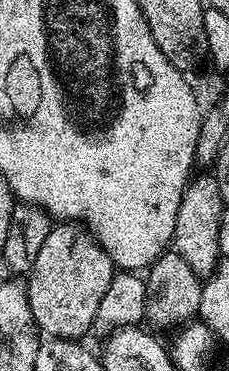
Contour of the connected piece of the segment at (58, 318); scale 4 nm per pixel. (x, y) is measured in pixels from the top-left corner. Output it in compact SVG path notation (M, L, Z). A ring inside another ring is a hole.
M57 221L50 236L46 236L42 243L42 248L34 260L34 268L30 268L26 276L28 311L32 314L37 331L56 338L83 339L83 334L96 322L98 304L102 304L102 296L106 296L106 288L110 288L113 273L114 267L110 256L100 247L95 234L85 229L79 221Z

